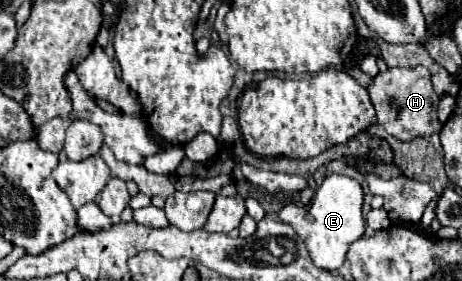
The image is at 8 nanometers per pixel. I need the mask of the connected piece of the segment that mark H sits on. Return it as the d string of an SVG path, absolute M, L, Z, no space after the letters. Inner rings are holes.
M426 67L388 69L384 73L378 73L372 79L368 93L378 113L378 123L400 141L412 141L414 137L426 137L442 129L442 123L436 115L440 97L432 87L430 71ZM390 99L394 99L394 103L390 103Z

